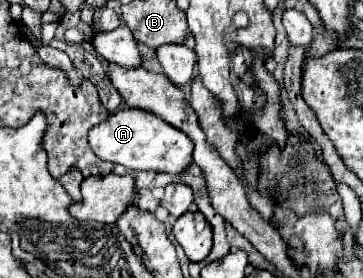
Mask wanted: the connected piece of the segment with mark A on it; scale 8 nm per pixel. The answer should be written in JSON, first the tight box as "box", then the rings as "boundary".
{"box":[89,109,193,175],"boundary":[[[119,109],[111,113],[103,123],[89,131],[89,145],[93,153],[109,163],[121,163],[133,171],[157,171],[169,175],[183,175],[193,163],[191,139],[143,109]]]}

